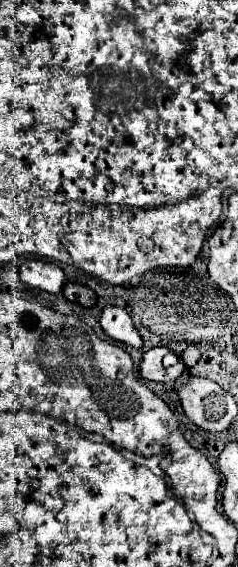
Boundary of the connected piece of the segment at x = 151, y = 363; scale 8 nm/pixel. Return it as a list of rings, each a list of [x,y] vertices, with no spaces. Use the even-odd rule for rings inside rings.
[[[153,347],[145,353],[143,361],[141,361],[141,377],[147,381],[159,381],[159,383],[171,383],[175,379],[181,377],[185,363],[177,363],[173,367],[163,367],[163,357],[169,353],[169,349],[165,347]]]

